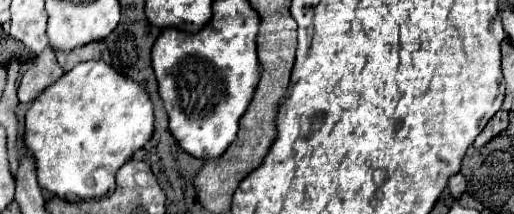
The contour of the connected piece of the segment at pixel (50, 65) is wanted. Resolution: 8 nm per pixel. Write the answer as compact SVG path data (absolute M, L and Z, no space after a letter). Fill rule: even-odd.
M48 47L44 49L28 67L28 71L22 75L18 85L18 99L22 103L34 101L46 87L56 83L56 79L62 77L62 67L56 61L54 51Z

